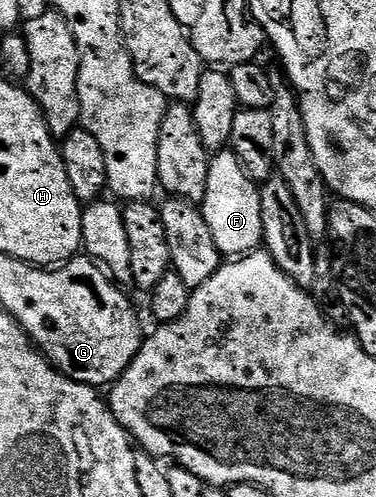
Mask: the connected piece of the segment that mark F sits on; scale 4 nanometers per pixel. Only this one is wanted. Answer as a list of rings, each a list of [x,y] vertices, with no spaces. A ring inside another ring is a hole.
[[[219,151],[210,158],[201,208],[205,215],[205,223],[209,223],[213,243],[217,243],[217,251],[224,258],[245,257],[263,245],[259,191],[260,186],[247,174],[235,153]]]

